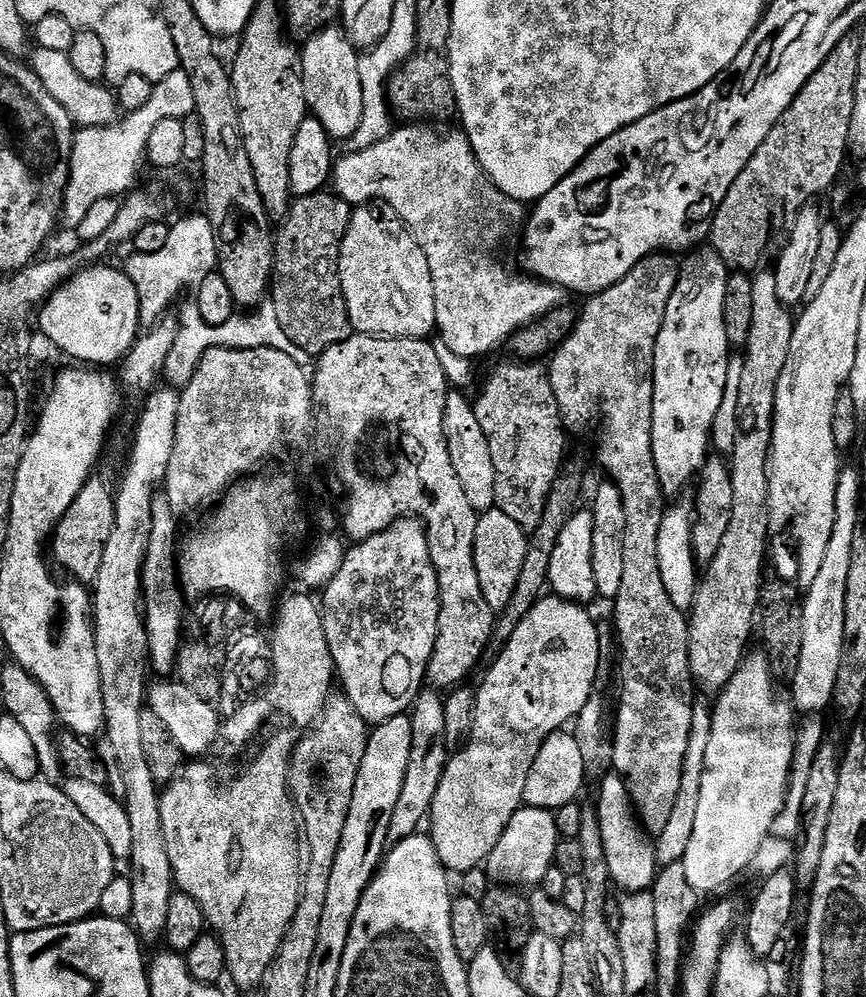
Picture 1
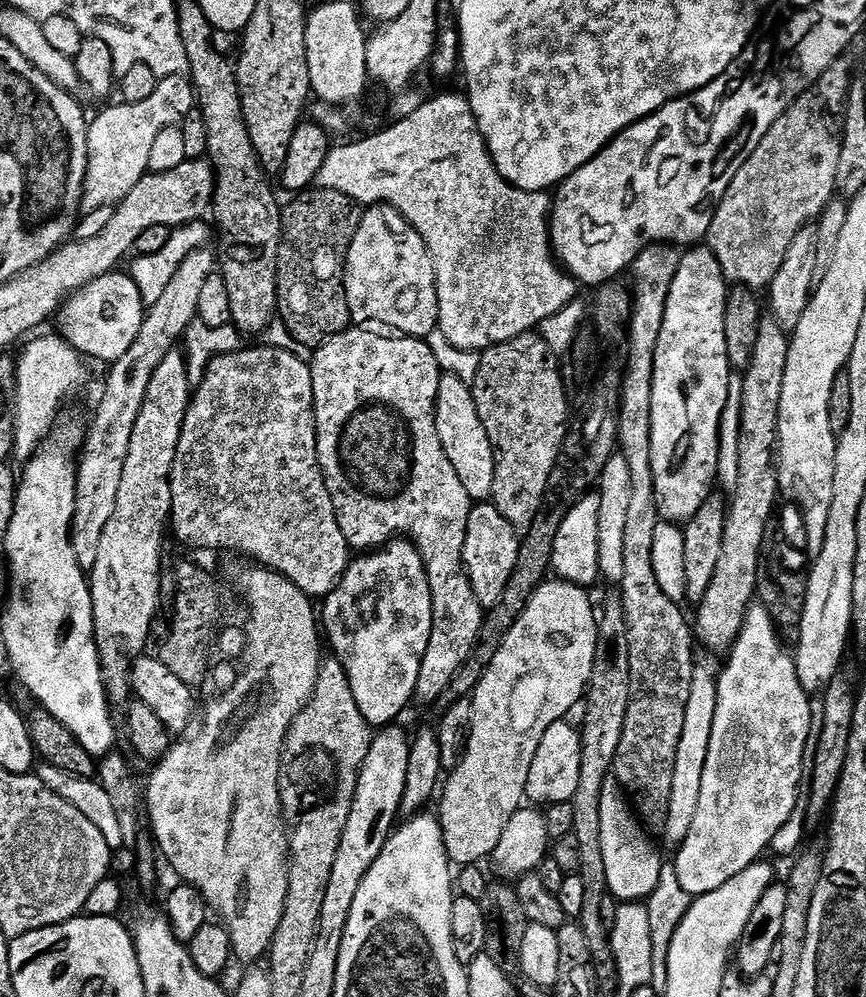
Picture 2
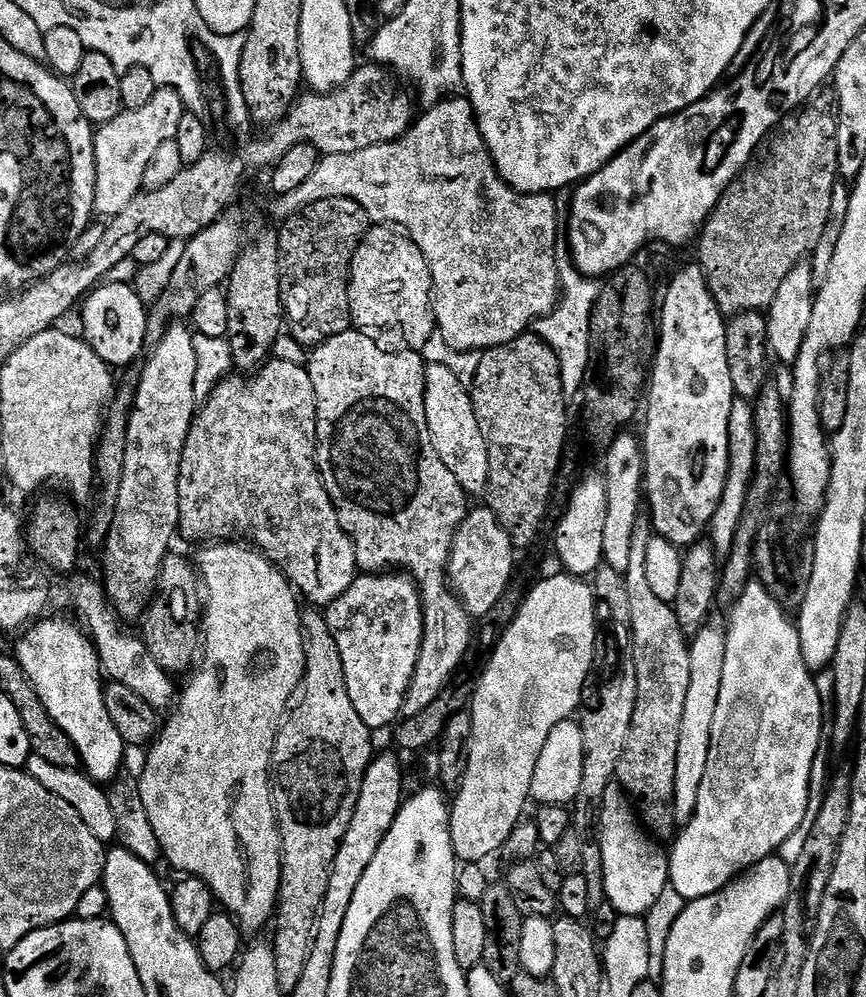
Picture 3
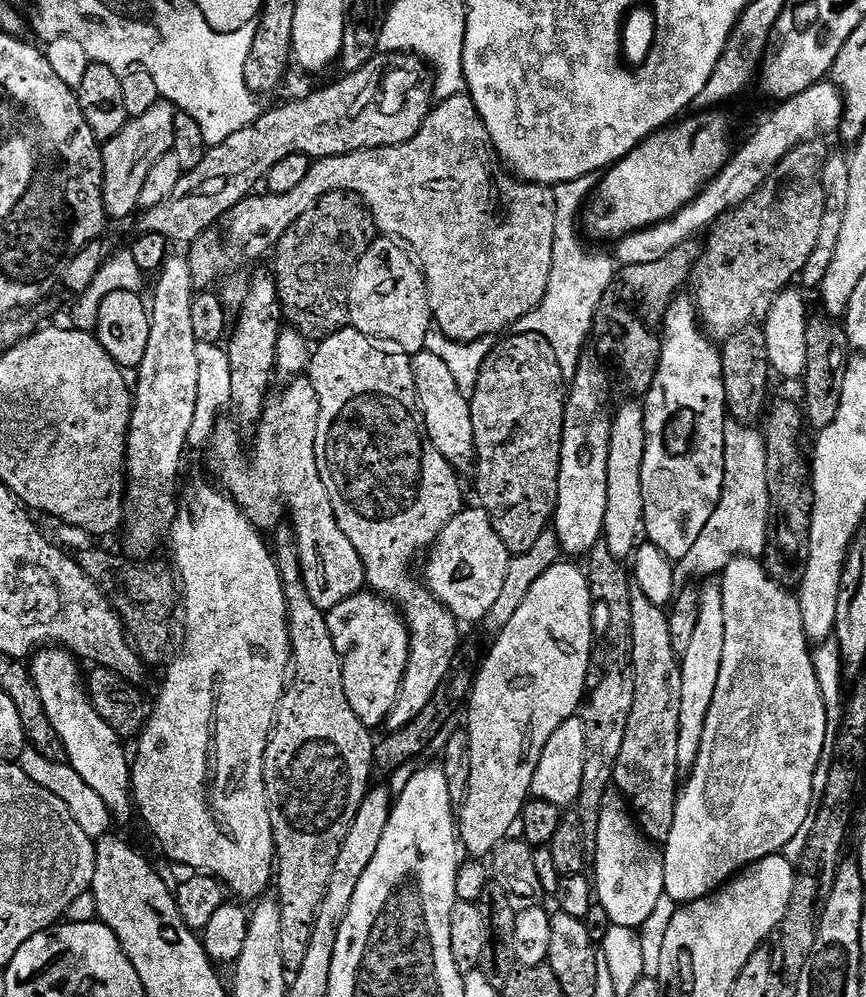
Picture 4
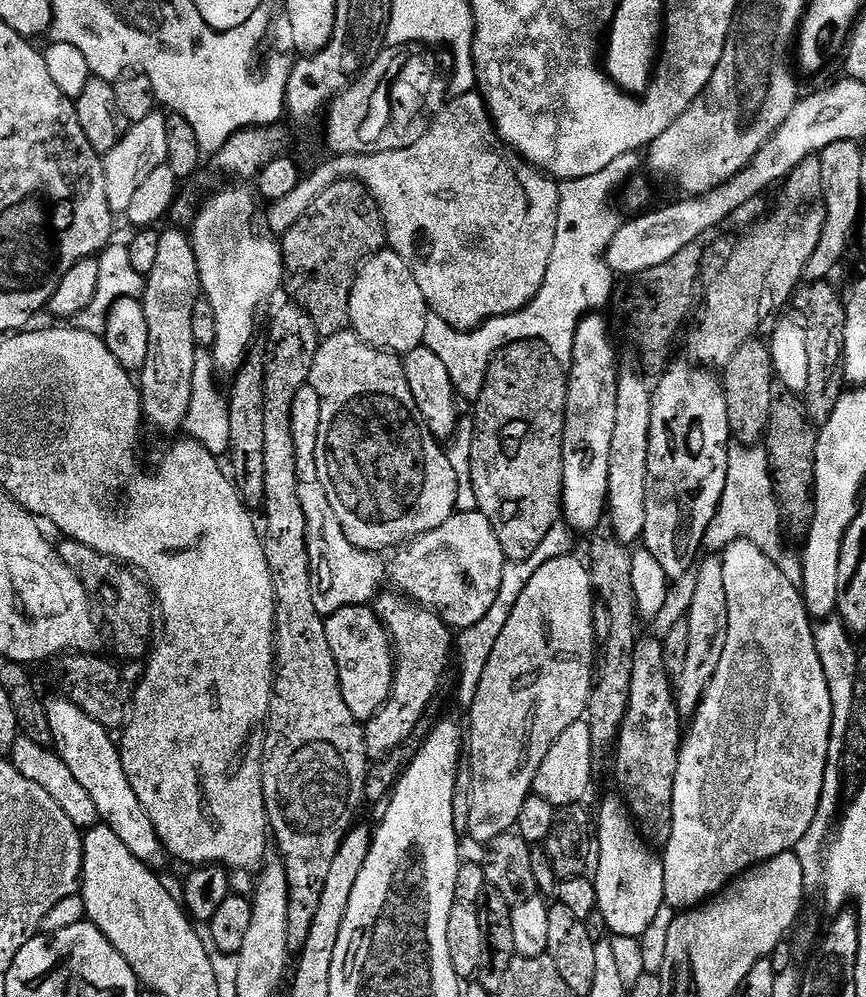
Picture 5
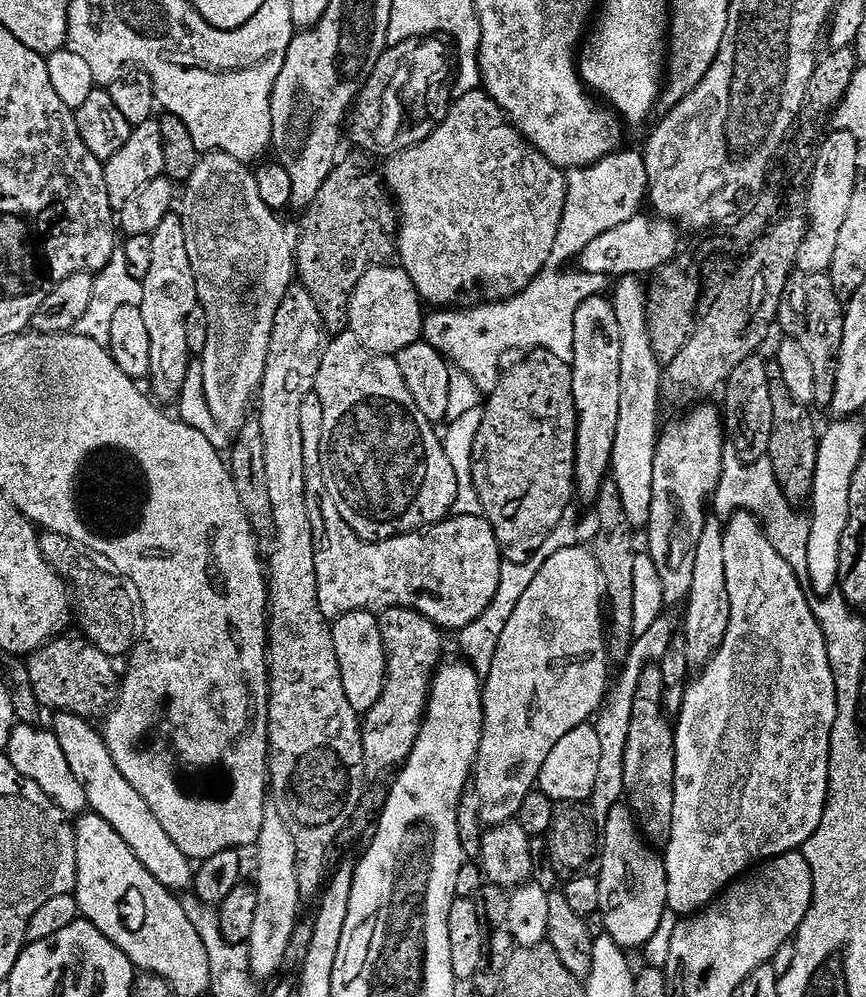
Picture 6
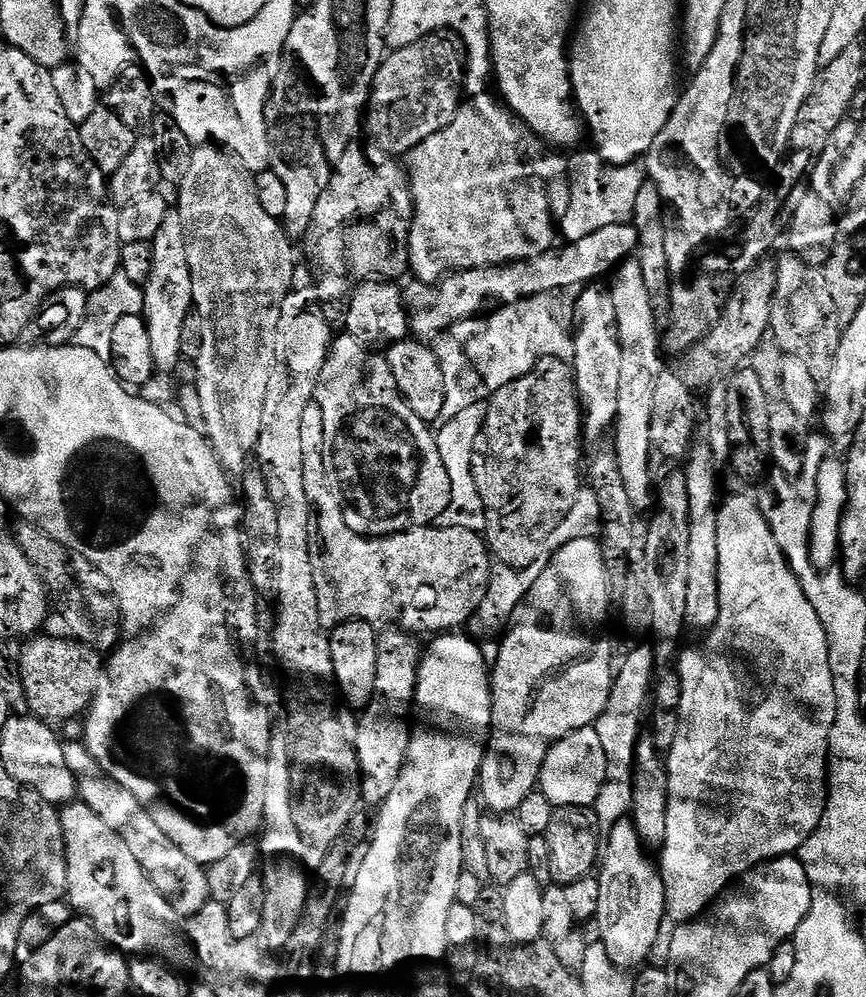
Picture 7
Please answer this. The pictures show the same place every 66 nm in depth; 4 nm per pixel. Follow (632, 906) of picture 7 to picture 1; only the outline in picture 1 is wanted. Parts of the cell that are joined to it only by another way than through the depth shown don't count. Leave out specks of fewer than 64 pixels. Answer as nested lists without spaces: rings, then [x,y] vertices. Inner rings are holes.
[[[609,774],[600,784],[600,797],[594,801],[596,817],[600,819],[602,826],[602,846],[606,846],[606,862],[610,866],[613,885],[624,894],[633,892],[648,892],[656,881],[658,865],[656,862],[656,846],[653,837],[649,836],[640,823],[635,808],[632,807],[632,799],[626,790],[626,782],[620,776]]]

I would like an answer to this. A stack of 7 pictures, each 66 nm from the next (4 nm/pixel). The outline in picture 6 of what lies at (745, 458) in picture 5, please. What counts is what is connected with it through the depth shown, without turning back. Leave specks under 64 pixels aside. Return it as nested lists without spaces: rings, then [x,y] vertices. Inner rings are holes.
[[[728,450],[724,454],[724,469],[714,493],[714,512],[717,517],[727,518],[736,512],[750,512],[761,524],[764,532],[770,538],[774,550],[786,558],[786,566],[794,570],[800,581],[807,581],[808,563],[806,550],[810,542],[811,519],[800,512],[792,512],[793,501],[782,494],[782,486],[778,486],[778,478],[774,474],[774,466],[767,458],[744,464],[738,454]],[[716,508],[716,512],[715,512]]]

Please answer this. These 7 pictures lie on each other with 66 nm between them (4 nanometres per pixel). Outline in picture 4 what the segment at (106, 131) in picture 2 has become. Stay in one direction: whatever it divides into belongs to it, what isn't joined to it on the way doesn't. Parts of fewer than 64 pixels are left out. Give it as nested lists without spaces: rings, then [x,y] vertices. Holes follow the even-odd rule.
[[[167,102],[155,104],[146,114],[133,116],[126,127],[103,145],[104,153],[104,210],[109,217],[124,220],[140,208],[142,185],[146,174],[160,156],[170,151],[174,142],[174,118],[177,109]]]

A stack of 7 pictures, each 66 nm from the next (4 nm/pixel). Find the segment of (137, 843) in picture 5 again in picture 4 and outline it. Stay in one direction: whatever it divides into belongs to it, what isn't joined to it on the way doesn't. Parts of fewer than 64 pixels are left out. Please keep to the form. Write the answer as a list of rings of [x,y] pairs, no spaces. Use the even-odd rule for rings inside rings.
[[[48,646],[37,651],[30,660],[30,671],[32,680],[38,686],[38,694],[42,694],[42,706],[46,706],[46,715],[50,717],[50,722],[54,725],[54,730],[58,730],[58,738],[62,738],[62,746],[68,755],[67,763],[81,776],[82,782],[86,786],[91,786],[106,802],[106,806],[112,811],[113,817],[117,821],[128,820],[134,816],[134,797],[132,795],[132,769],[130,767],[130,756],[124,753],[122,737],[96,712],[96,708],[90,702],[88,689],[82,683],[82,672],[80,676],[81,661],[73,656],[67,648],[59,646]]]

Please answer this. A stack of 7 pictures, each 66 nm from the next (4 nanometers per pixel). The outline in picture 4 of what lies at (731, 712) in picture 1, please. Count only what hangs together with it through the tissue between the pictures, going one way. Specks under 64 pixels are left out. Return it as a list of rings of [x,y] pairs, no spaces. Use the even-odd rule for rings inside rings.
[[[737,556],[725,566],[722,573],[722,606],[726,610],[726,647],[722,649],[722,674],[718,674],[718,690],[714,690],[714,702],[710,702],[710,714],[706,716],[706,734],[702,736],[702,750],[698,750],[698,762],[694,762],[692,771],[676,802],[674,830],[670,830],[670,838],[662,845],[664,894],[672,898],[679,906],[700,900],[704,896],[711,896],[717,888],[723,888],[729,880],[749,868],[754,862],[767,856],[783,853],[786,844],[805,831],[813,815],[814,797],[818,792],[816,771],[819,768],[821,771],[822,761],[825,759],[826,749],[830,744],[828,726],[830,705],[822,702],[822,690],[818,686],[818,674],[814,674],[812,648],[802,622],[799,599],[789,589],[773,580],[768,575],[768,569],[759,559]]]

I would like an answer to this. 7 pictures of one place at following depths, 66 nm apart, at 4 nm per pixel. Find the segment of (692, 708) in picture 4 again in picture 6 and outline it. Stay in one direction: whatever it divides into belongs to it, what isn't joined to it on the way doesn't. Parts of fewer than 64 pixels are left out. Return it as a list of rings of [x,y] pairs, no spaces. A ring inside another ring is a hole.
[[[716,518],[705,519],[702,538],[698,538],[698,554],[694,558],[694,583],[690,585],[690,594],[683,609],[684,620],[682,616],[686,658],[692,666],[703,666],[711,660],[730,626],[730,590],[726,590],[726,558],[722,551],[723,545],[724,528],[721,521]]]

